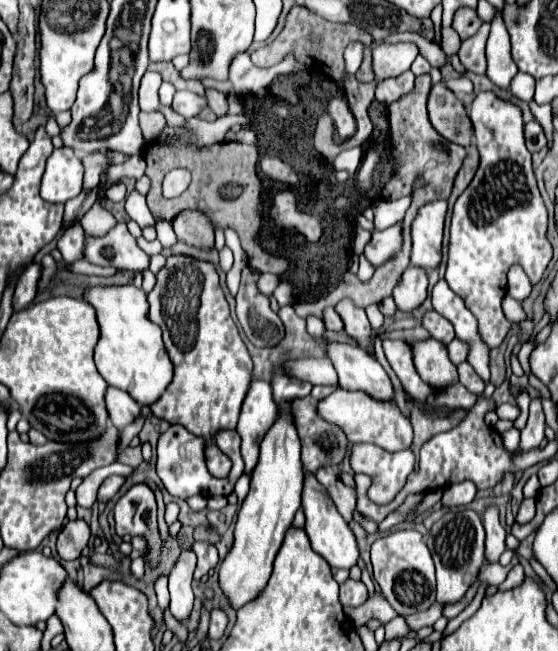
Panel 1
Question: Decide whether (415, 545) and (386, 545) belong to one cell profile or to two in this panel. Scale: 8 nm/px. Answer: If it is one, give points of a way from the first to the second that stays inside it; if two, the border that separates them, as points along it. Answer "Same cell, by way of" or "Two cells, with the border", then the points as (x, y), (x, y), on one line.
Same cell, by way of (400, 551)

